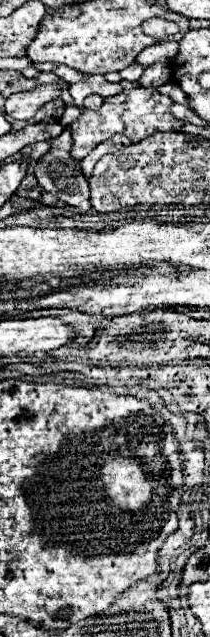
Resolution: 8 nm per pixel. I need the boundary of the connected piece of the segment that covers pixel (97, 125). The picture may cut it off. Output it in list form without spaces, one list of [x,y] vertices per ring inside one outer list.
[[[133,89],[129,93],[119,93],[113,97],[113,101],[105,101],[97,111],[85,109],[77,121],[71,123],[71,137],[73,137],[73,147],[71,147],[71,157],[73,159],[83,159],[89,153],[89,143],[99,143],[109,139],[113,133],[123,133],[131,137],[131,141],[141,141],[147,135],[153,135],[155,131],[181,131],[183,121],[175,119],[171,113],[173,99],[161,95],[157,89]]]

